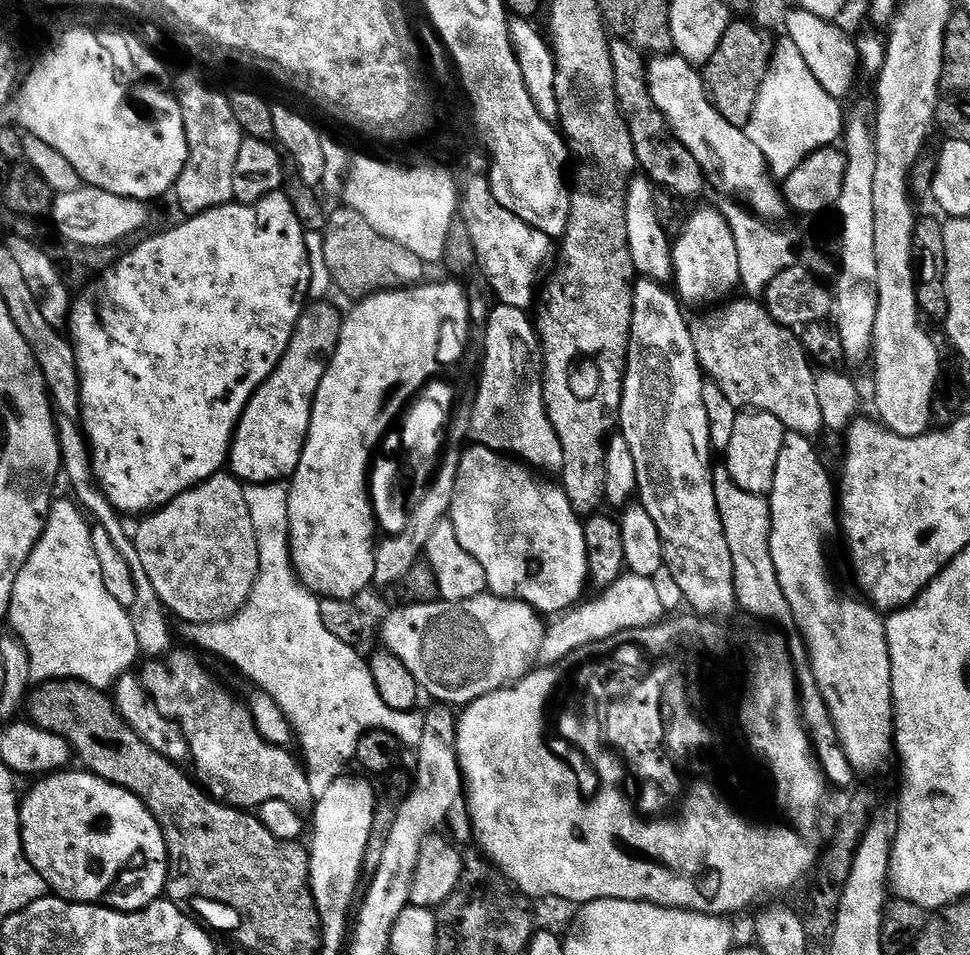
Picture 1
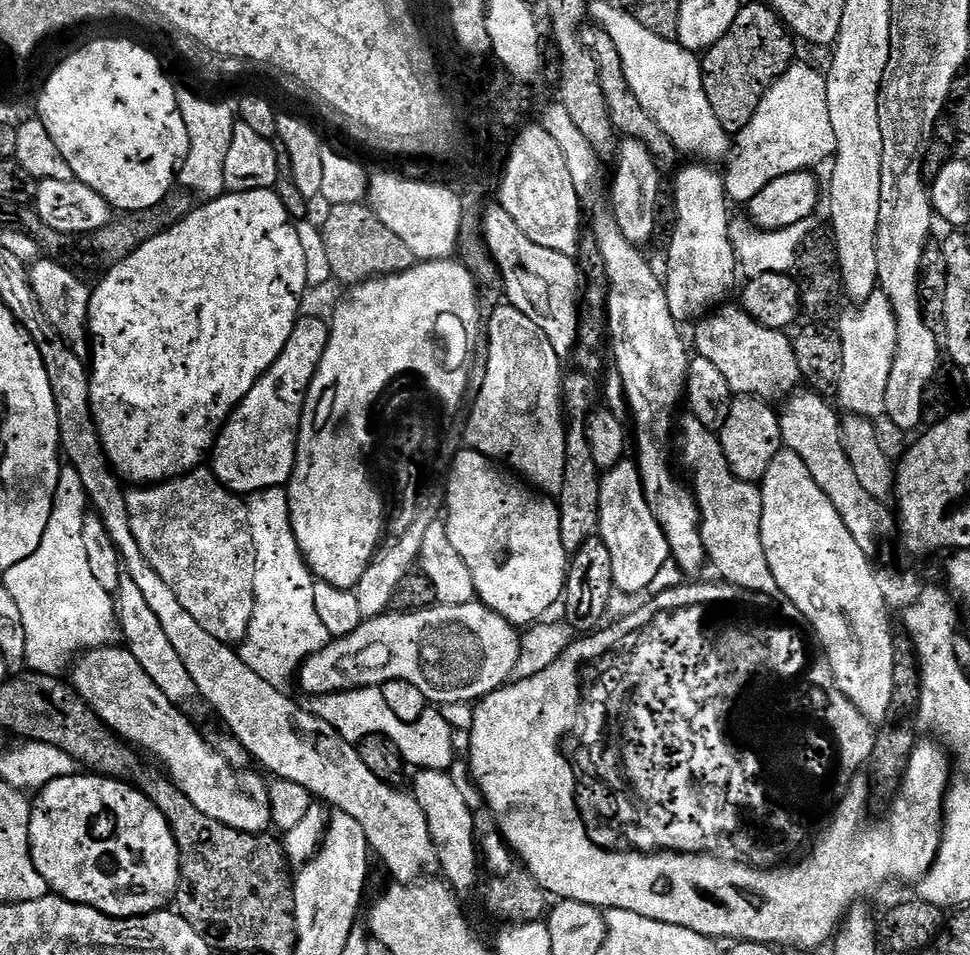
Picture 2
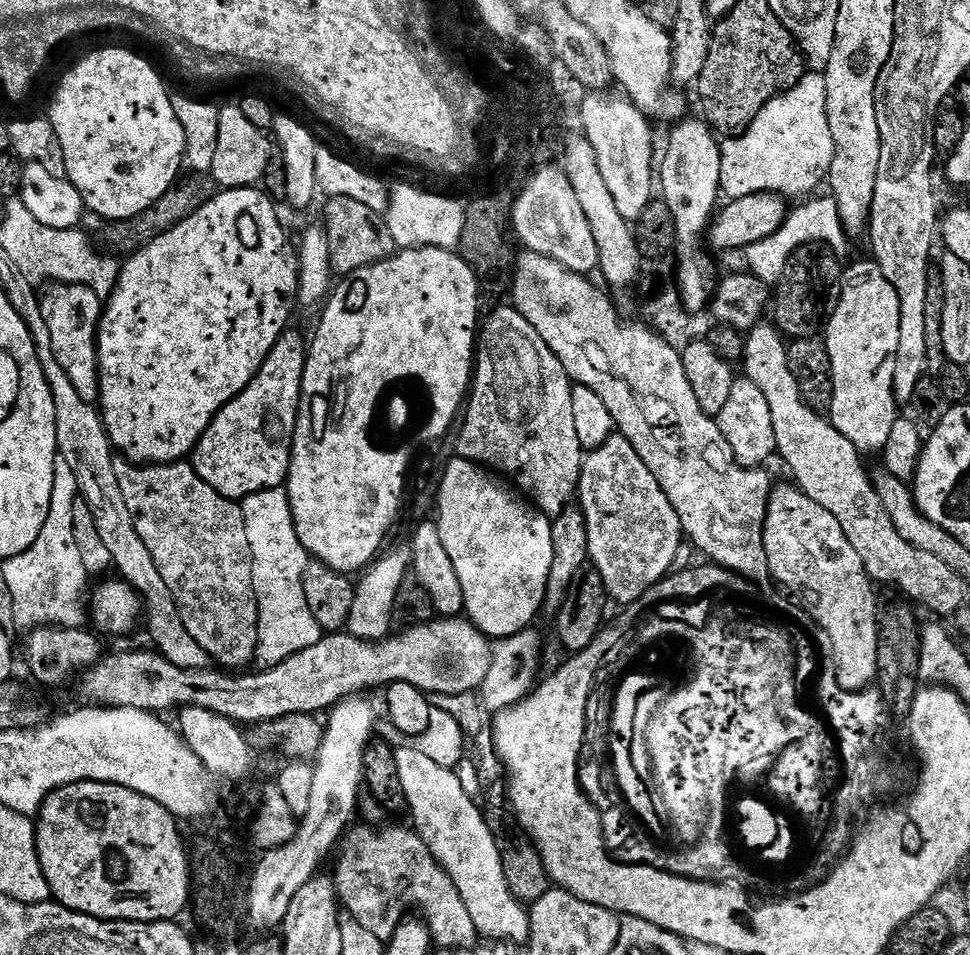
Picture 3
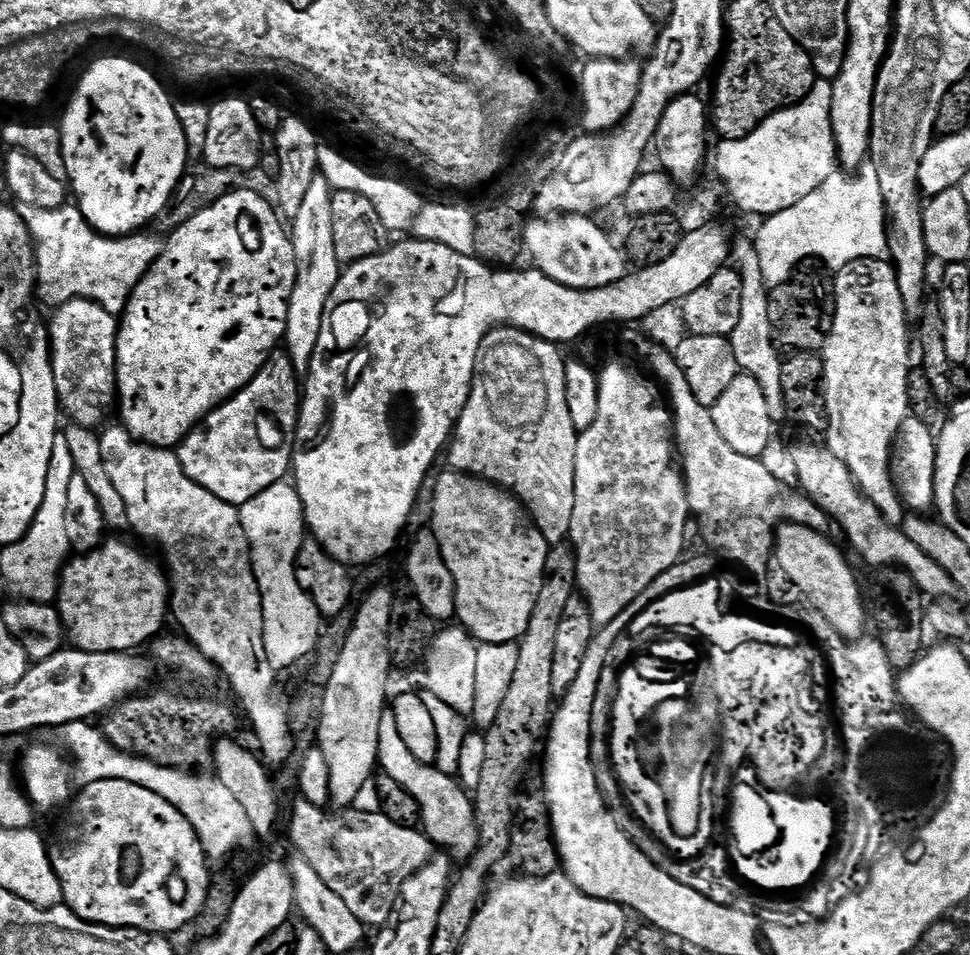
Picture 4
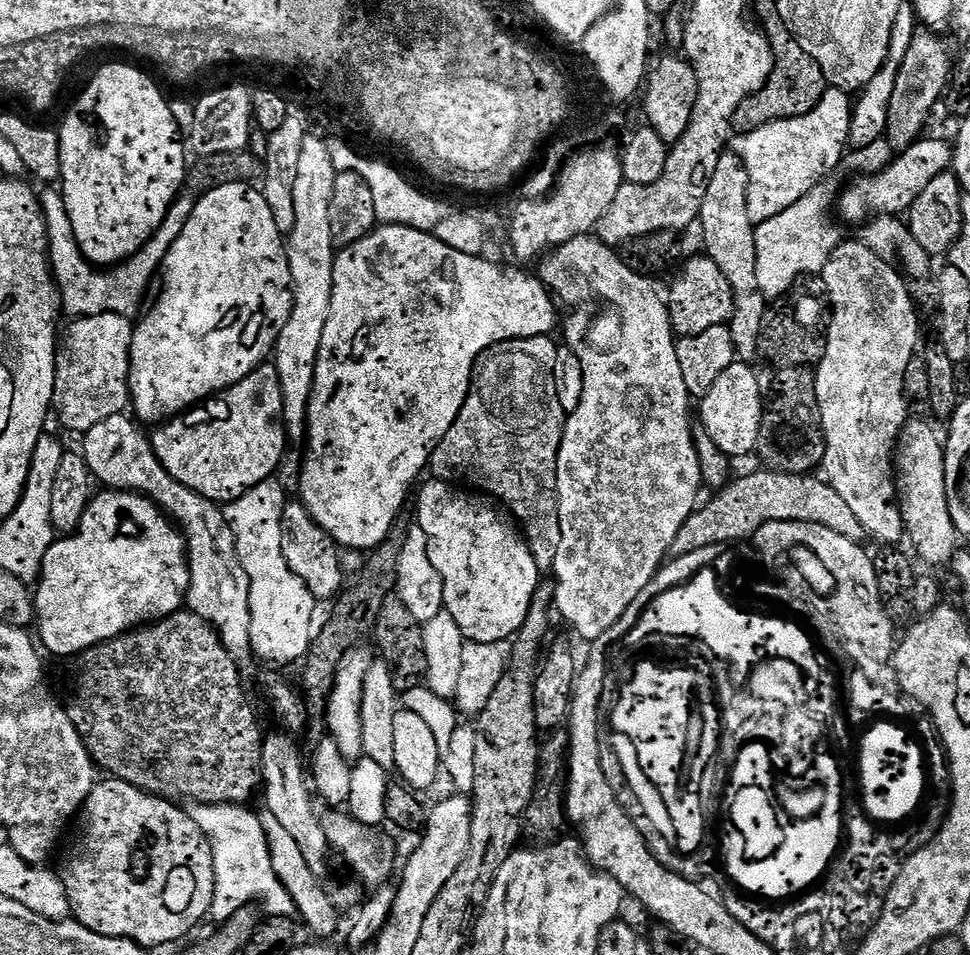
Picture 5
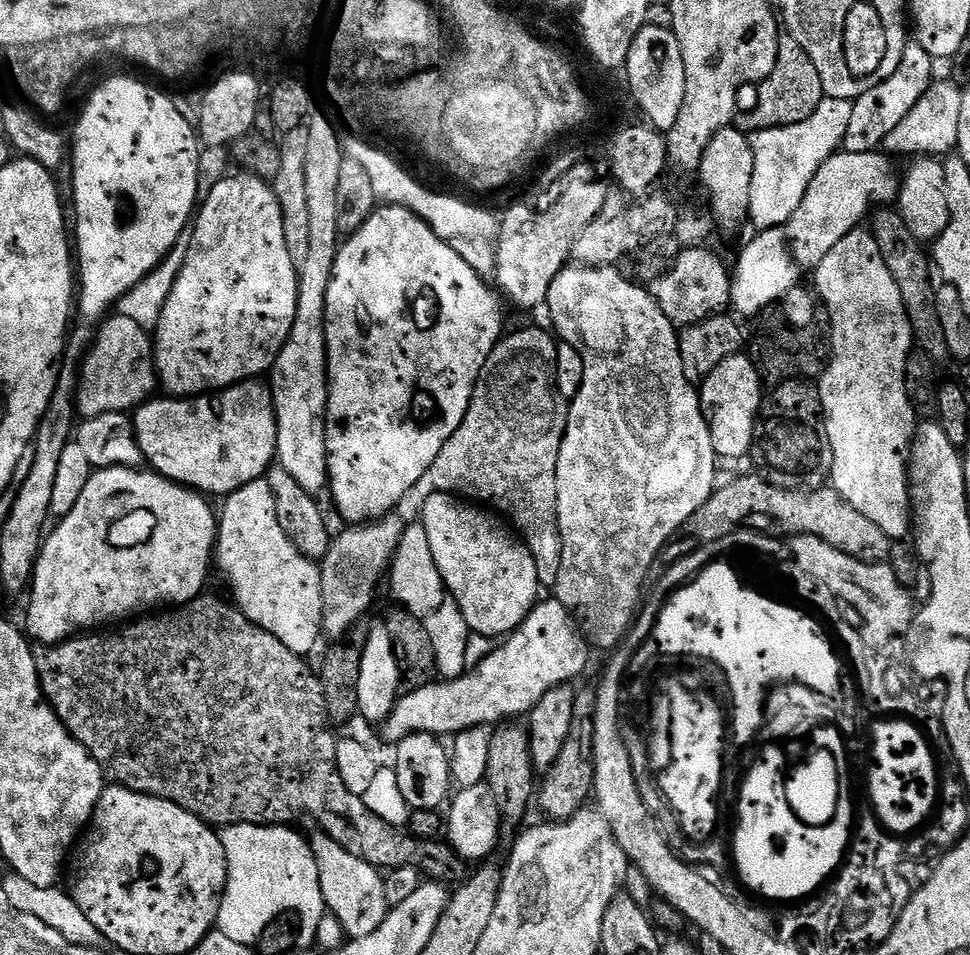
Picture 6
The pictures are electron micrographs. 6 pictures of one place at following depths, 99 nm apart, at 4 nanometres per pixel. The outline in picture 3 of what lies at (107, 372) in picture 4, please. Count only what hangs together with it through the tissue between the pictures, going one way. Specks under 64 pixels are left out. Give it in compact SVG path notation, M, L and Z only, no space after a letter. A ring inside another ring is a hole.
M49 283L39 297L43 318L53 343L54 354L61 363L80 398L95 405L100 398L100 353L98 333L102 315L102 297L81 284Z

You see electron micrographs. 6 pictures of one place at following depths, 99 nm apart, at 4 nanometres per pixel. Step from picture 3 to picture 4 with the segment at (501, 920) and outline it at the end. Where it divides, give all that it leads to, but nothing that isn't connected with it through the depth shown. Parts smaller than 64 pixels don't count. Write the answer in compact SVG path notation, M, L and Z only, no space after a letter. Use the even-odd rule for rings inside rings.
M386 710L382 714L382 722L378 726L378 764L383 775L394 778L398 786L402 786L415 798L420 807L420 824L422 831L433 845L440 844L457 861L467 861L476 852L476 846L480 843L480 835L476 833L476 810L474 800L456 785L457 777L447 776L439 771L436 766L418 762L406 742L402 742L402 734L398 734L398 722L394 722L394 714Z

